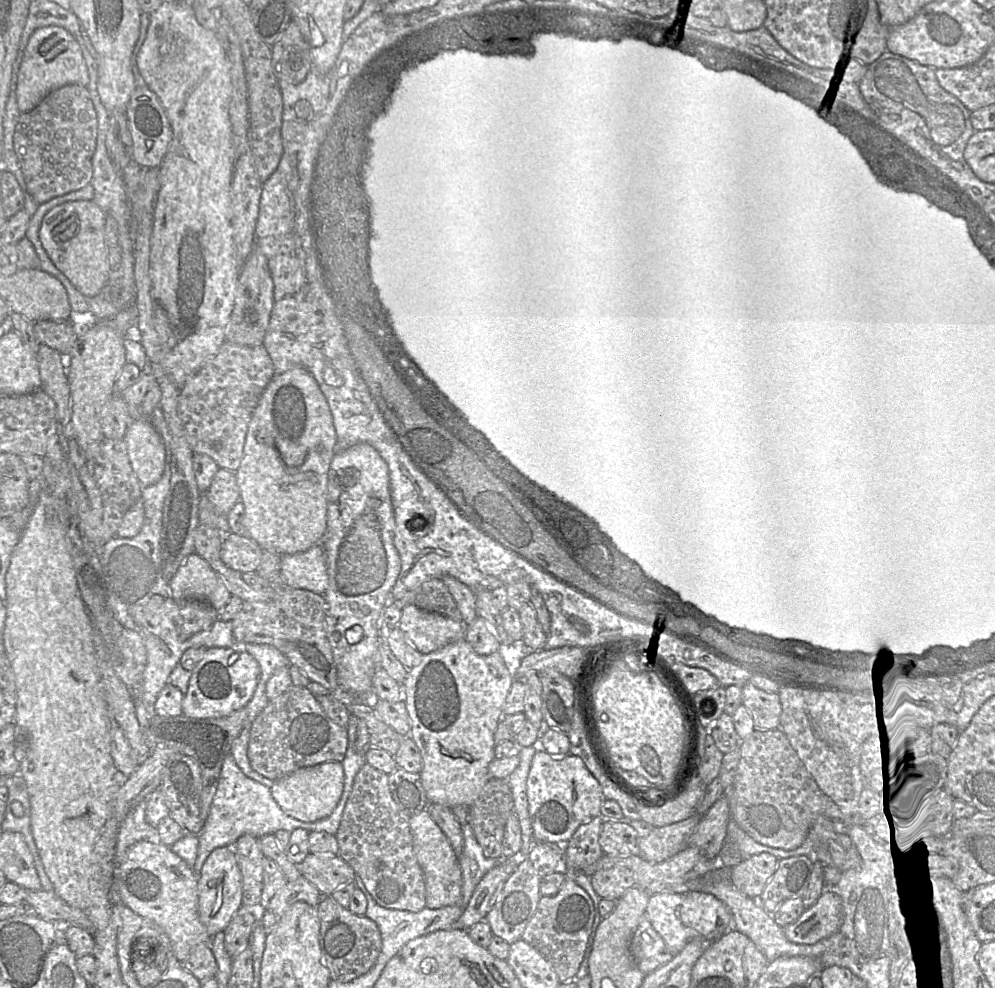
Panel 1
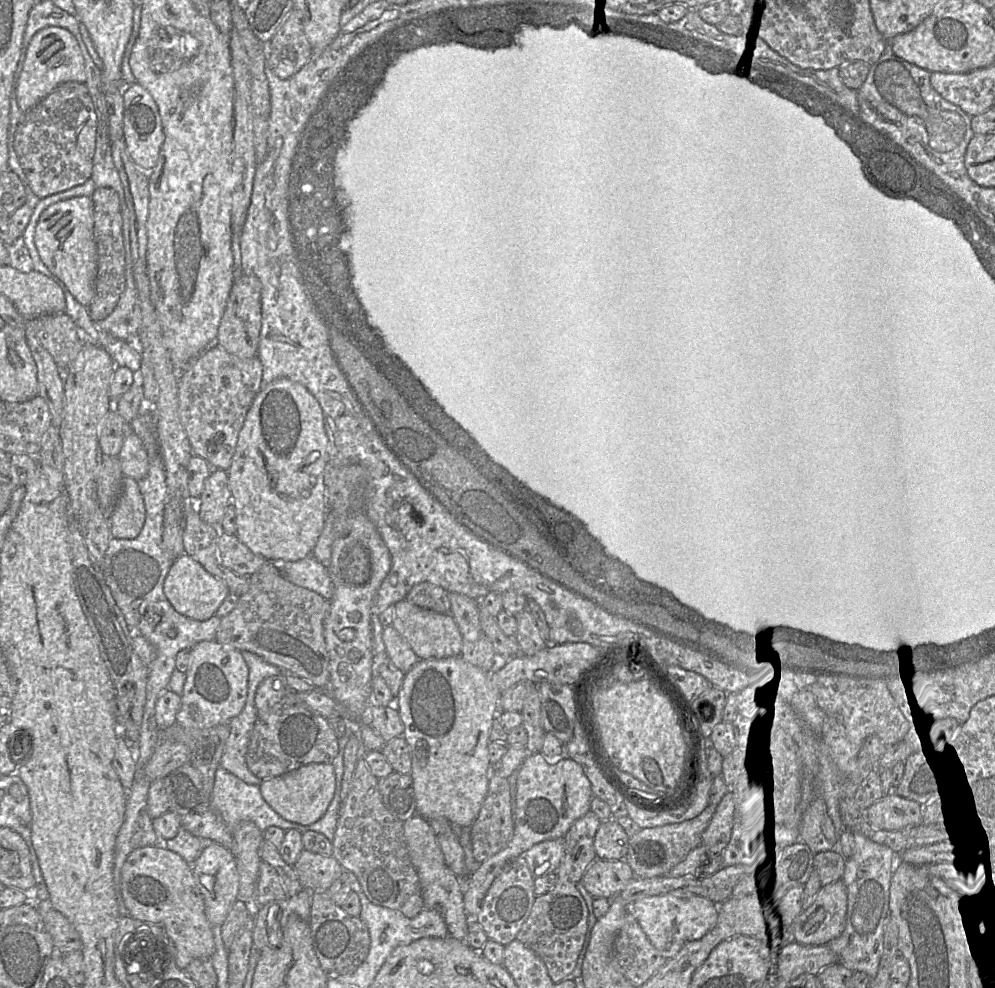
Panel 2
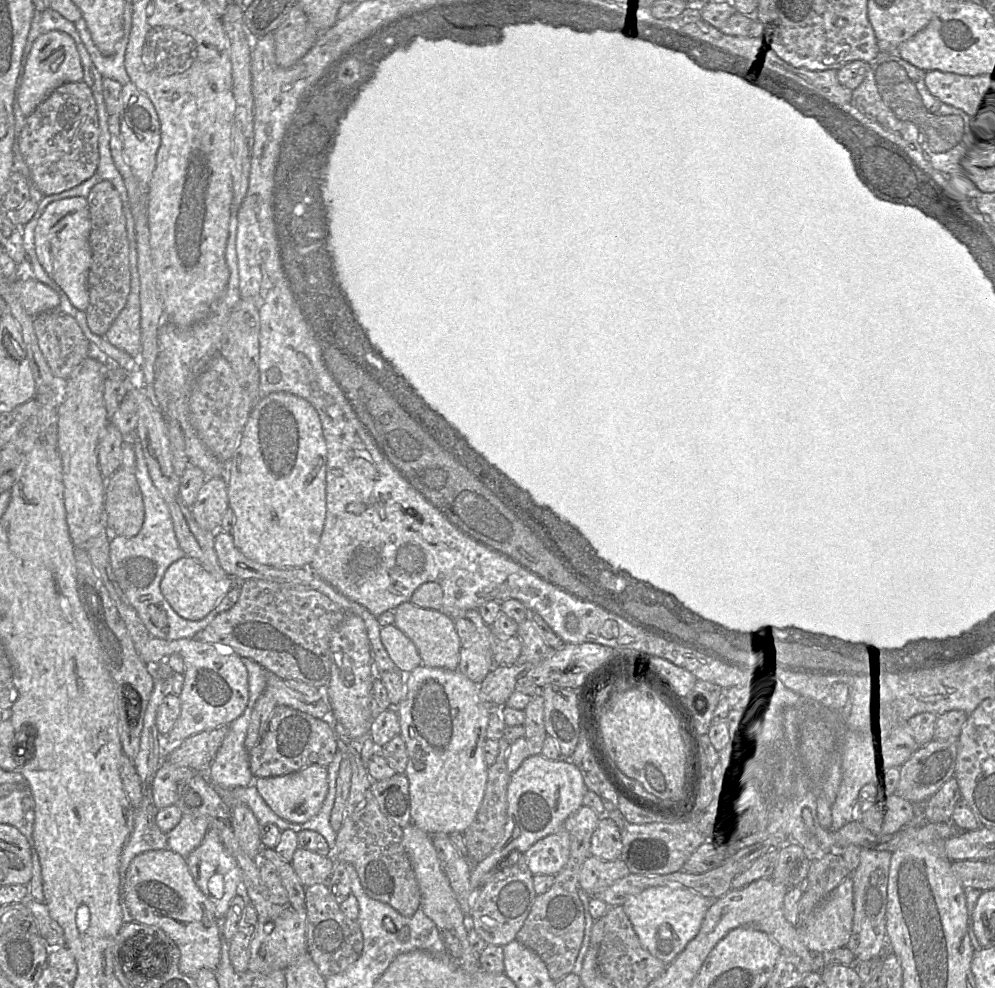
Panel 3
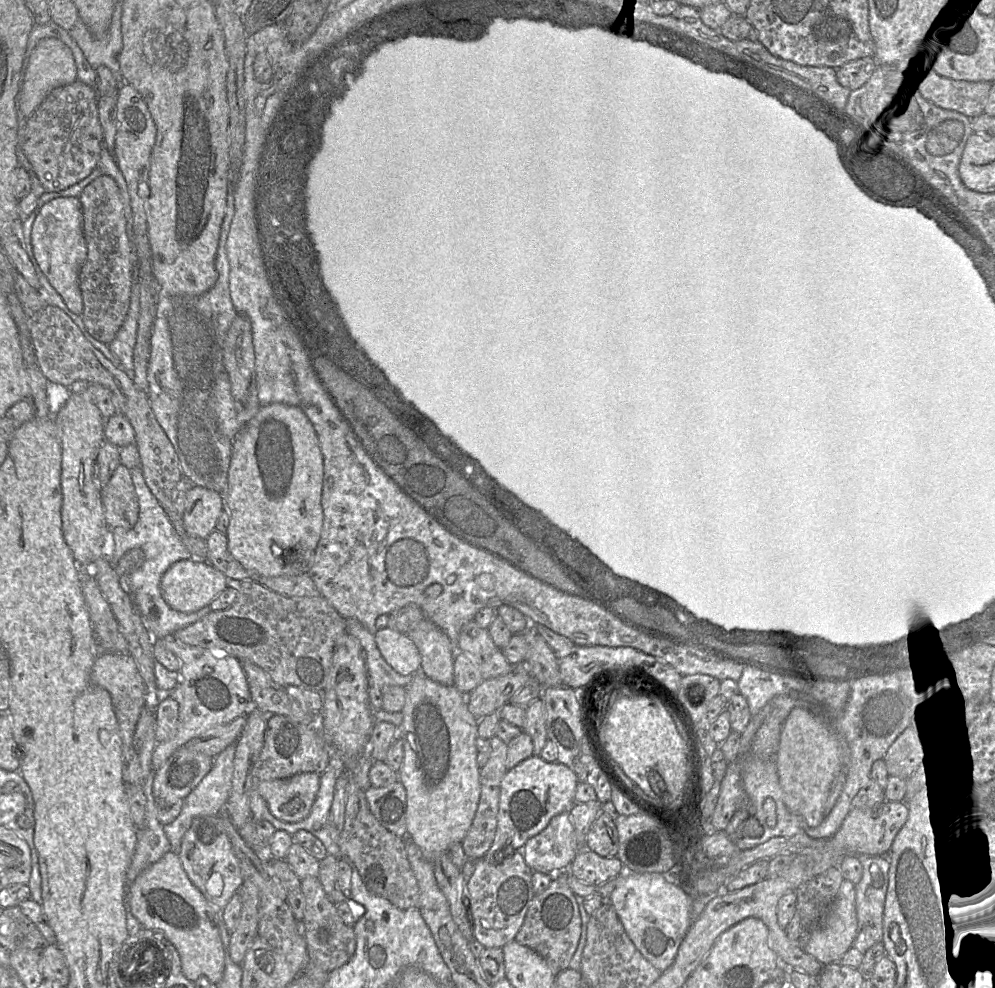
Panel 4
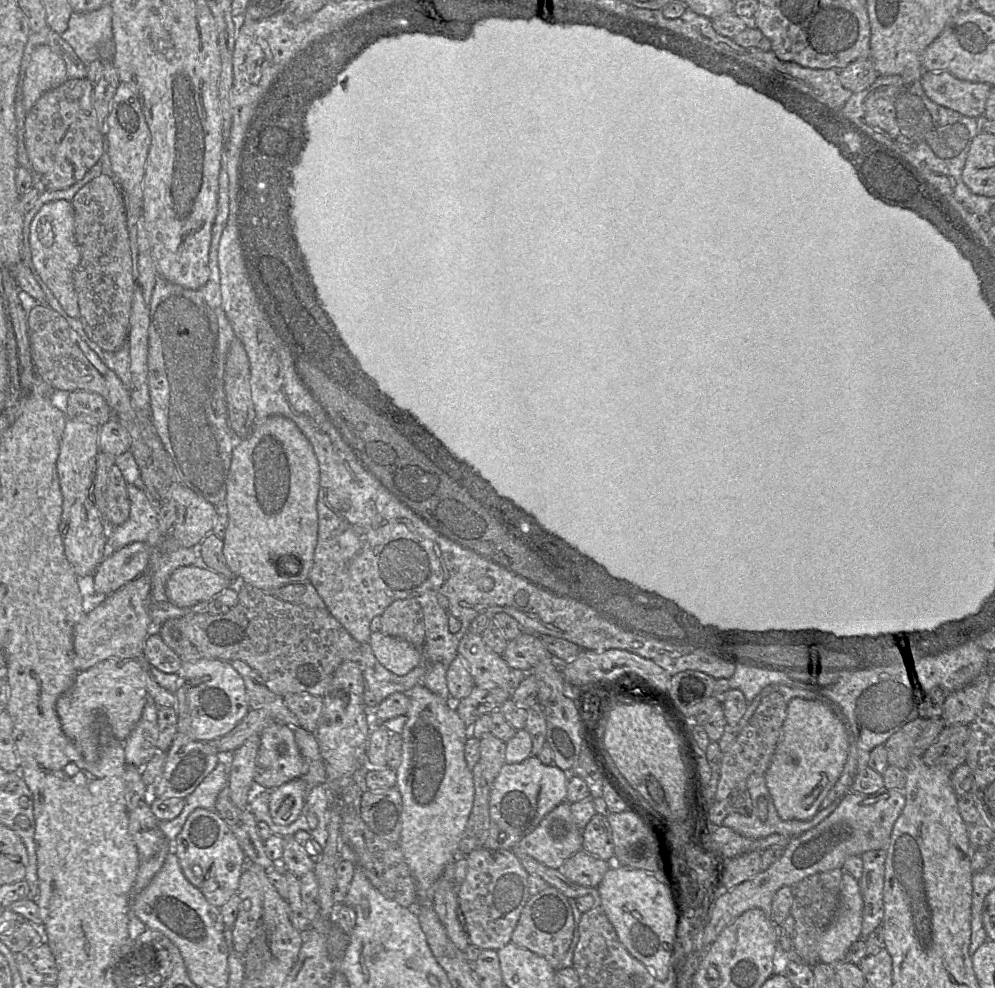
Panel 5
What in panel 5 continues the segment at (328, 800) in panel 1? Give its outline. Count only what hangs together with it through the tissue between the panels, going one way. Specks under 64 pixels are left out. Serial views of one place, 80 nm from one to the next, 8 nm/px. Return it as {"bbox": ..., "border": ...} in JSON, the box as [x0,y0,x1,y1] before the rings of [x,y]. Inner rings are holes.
{"bbox":[269,777,310,825],"border":[[[302,777],[271,788],[269,813],[272,821],[278,825],[288,825],[294,822],[303,810],[309,791],[310,789]]]}

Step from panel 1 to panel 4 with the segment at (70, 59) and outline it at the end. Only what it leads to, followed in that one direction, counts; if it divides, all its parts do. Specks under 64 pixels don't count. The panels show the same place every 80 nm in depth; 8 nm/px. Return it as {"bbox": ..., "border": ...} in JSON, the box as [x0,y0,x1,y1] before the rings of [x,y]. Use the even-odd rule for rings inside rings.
{"bbox":[18,38,77,118],"border":[[[57,38],[40,40],[28,58],[18,98],[19,109],[28,118],[55,88],[77,80],[77,68],[71,49]]]}

